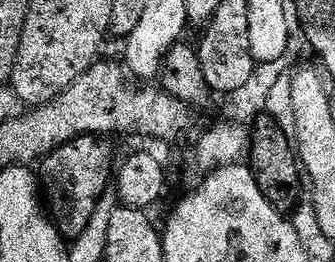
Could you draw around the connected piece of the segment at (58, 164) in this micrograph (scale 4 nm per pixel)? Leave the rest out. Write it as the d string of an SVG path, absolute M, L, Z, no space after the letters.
M101 136L76 138L51 151L39 166L39 186L47 213L62 238L72 240L83 236L91 216L95 216L97 202L110 189L115 178L113 150Z

